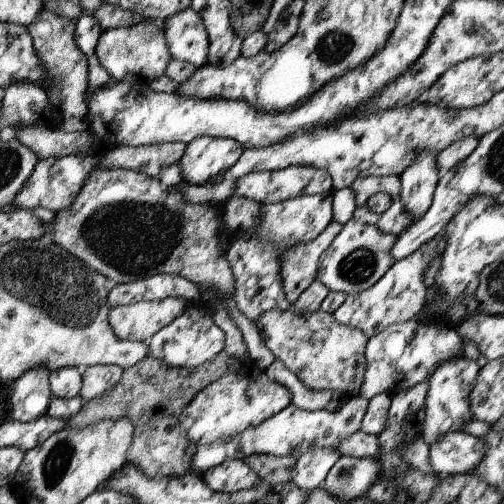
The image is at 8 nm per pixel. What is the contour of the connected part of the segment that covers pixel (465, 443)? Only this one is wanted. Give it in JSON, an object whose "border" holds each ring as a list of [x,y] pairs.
{"border":[[[465,431],[452,432],[434,442],[428,450],[428,462],[440,476],[471,474],[486,456],[481,437]]]}

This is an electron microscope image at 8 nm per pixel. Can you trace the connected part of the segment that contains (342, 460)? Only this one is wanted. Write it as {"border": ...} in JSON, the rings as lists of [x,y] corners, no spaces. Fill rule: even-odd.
{"border":[[[341,456],[321,486],[346,503],[354,498],[361,499],[377,483],[380,467],[376,458]]]}

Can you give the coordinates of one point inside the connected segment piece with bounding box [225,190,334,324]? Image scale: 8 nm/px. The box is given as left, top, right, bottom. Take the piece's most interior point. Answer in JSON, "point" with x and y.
{"point":[256,261]}

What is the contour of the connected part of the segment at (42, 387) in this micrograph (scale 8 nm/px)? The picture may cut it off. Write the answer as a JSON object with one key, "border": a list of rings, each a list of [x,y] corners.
{"border":[[[34,368],[12,383],[14,421],[30,422],[47,414],[52,402],[48,368]]]}

